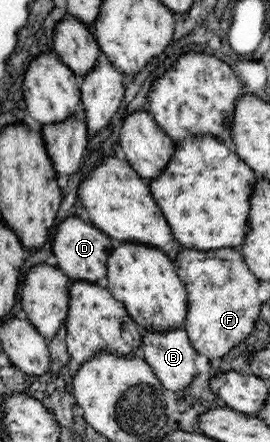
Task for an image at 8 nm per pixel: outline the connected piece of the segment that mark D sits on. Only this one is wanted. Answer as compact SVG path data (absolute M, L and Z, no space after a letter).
M79 216L68 217L65 221L61 221L55 233L55 239L53 239L52 253L57 256L59 261L58 269L61 269L63 273L67 274L71 282L85 280L85 282L91 282L91 284L97 284L100 278L107 275L107 263L110 253L115 249L115 241L111 239L105 232L101 231L97 226L93 224L87 224Z

